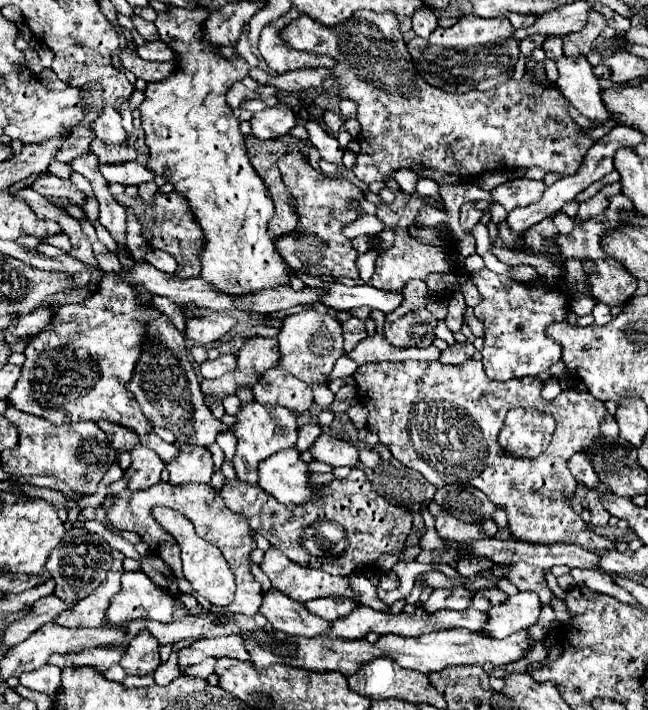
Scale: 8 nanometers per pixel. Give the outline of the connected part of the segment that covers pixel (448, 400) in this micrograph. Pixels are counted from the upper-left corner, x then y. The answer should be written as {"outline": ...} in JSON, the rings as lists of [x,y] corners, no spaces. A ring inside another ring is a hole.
{"outline":[[[466,360],[464,364],[440,364],[440,362],[376,362],[364,364],[354,372],[358,386],[358,400],[368,408],[368,430],[376,432],[380,444],[392,452],[392,456],[406,468],[422,474],[430,484],[442,488],[446,484],[472,484],[482,490],[496,506],[502,506],[508,514],[508,524],[512,536],[530,540],[530,542],[568,542],[588,550],[616,549],[614,542],[591,532],[582,522],[580,514],[570,508],[570,502],[564,498],[564,492],[576,490],[576,480],[566,468],[566,460],[594,446],[594,438],[600,436],[600,422],[606,414],[606,408],[590,392],[578,392],[574,388],[562,390],[552,402],[540,396],[542,380],[534,376],[514,378],[510,382],[488,380],[482,364],[476,360]],[[510,408],[538,408],[548,410],[556,420],[556,432],[546,452],[536,458],[518,458],[508,456],[498,446],[498,432],[504,424],[506,412]]]}

